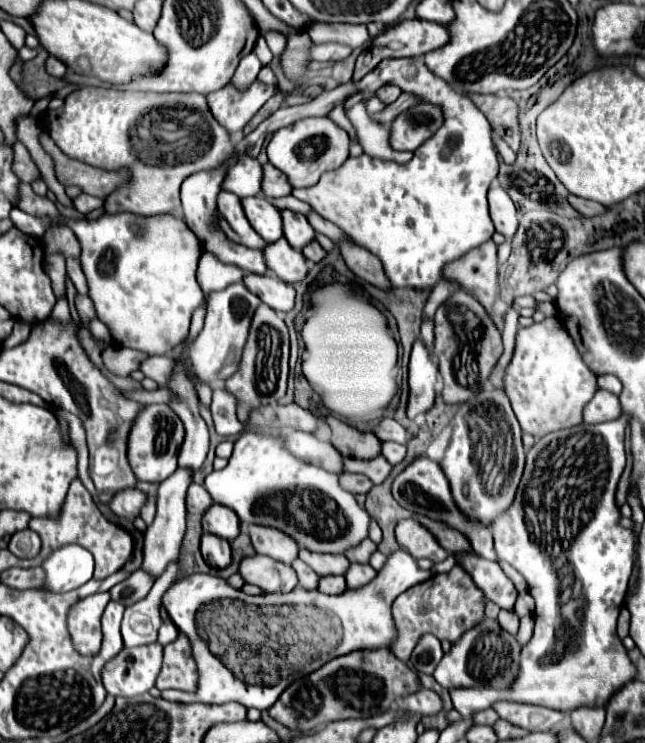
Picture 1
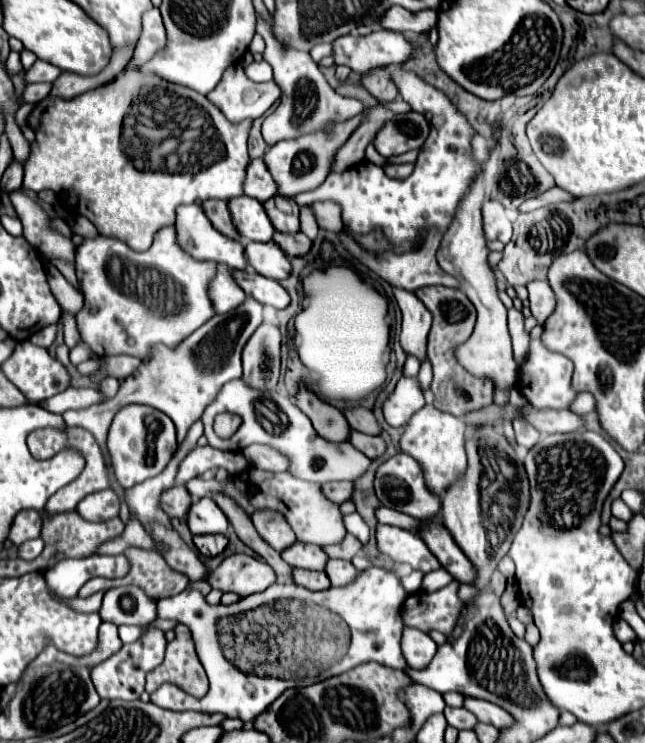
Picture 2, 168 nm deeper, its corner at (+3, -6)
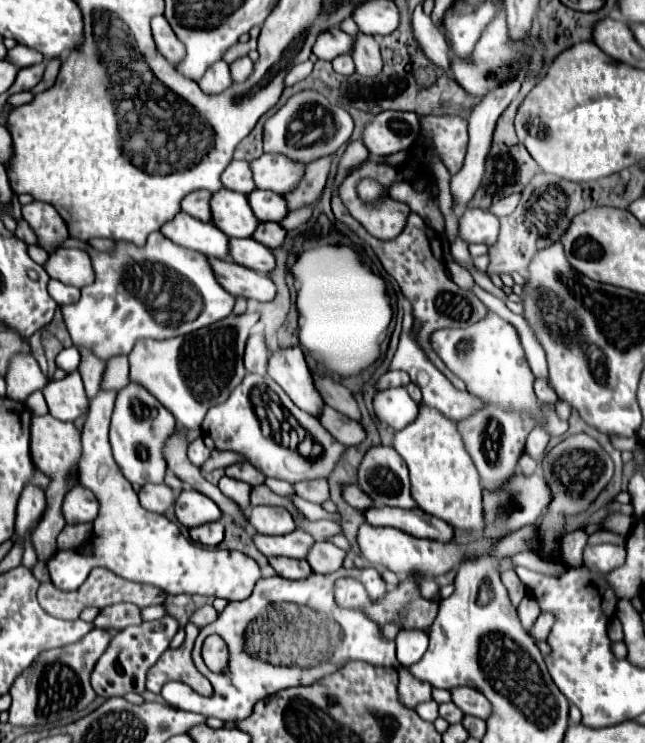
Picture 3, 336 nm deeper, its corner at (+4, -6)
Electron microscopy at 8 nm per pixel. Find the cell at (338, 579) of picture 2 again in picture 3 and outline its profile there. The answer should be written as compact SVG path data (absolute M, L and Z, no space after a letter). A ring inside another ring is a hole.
M315 542L307 554L307 562L313 572L329 574L341 568L345 552L329 542Z

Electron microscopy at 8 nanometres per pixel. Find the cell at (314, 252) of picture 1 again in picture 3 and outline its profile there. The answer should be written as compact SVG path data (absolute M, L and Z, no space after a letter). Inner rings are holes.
M259 222L259 226L255 228L251 238L273 250L273 248L279 248L283 244L285 230L277 222Z

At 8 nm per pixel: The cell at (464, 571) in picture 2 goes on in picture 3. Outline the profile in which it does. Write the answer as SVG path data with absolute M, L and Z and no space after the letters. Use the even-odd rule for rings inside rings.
M371 506L371 508L363 510L363 518L371 526L393 526L393 528L403 530L417 538L431 538L431 540L439 540L439 542L449 542L453 538L453 528L447 522L443 522L419 508L403 510L403 508Z

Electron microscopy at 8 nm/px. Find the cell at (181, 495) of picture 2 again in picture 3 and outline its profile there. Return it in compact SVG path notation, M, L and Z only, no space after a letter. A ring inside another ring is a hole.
M147 484L139 490L139 502L151 512L163 514L175 502L175 494L167 484Z

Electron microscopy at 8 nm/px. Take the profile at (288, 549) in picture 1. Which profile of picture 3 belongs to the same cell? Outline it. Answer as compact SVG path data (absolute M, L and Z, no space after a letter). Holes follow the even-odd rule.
M255 506L249 512L249 524L259 532L267 536L279 536L289 534L295 530L295 522L291 514L285 508L275 506Z

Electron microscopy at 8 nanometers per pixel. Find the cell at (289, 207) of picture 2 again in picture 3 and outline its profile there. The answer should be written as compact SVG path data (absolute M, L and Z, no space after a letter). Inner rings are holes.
M253 190L251 194L247 194L247 200L253 214L261 222L269 222L269 220L279 222L281 218L287 216L285 198L281 198L281 194L271 194L267 190Z

